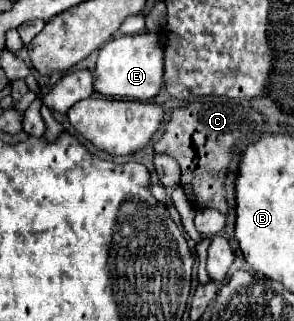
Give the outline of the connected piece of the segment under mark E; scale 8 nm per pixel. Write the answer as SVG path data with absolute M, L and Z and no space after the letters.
M158 33L120 35L98 51L94 65L94 91L104 97L122 97L134 101L150 101L158 95L162 85L162 45Z

